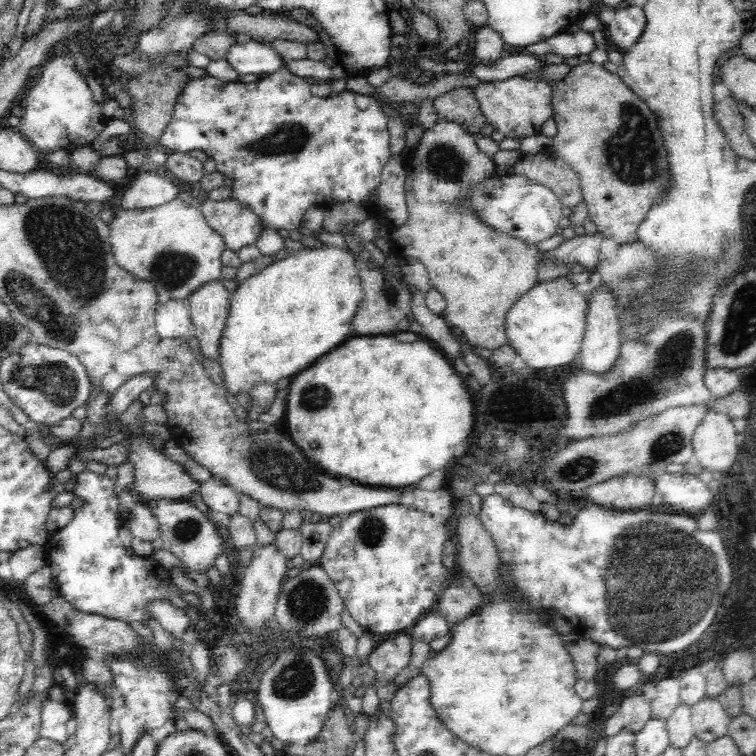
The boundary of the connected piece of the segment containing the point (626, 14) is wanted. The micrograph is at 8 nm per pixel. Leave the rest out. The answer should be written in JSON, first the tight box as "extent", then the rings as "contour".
{"extent":[604,6,646,48],"contour":[[[628,6],[615,11],[614,19],[604,28],[618,48],[632,48],[639,41],[646,26],[646,13],[642,7]]]}

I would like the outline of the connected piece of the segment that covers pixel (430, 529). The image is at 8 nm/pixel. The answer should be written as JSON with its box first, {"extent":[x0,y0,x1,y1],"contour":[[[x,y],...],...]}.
{"extent":[317,503,448,634],"contour":[[[400,503],[388,504],[347,514],[330,532],[324,554],[317,563],[334,581],[346,610],[362,627],[364,634],[394,634],[409,631],[442,594],[448,573],[443,562],[443,546],[448,537],[447,527],[427,512]]]}

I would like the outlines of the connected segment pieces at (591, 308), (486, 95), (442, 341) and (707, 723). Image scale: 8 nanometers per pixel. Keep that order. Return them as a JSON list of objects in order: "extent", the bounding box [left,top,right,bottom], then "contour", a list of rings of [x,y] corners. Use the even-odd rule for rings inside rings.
[{"extent":[580,283,621,374],"contour":[[[604,283],[592,290],[588,300],[588,313],[586,314],[586,330],[583,336],[580,356],[581,370],[589,374],[606,374],[615,366],[616,358],[620,352],[621,340],[619,338],[619,316],[615,310],[615,296],[611,294],[610,287]]]},{"extent":[474,82,552,139],"contour":[[[482,82],[474,88],[478,105],[486,117],[486,123],[502,132],[505,138],[522,139],[538,134],[542,124],[552,117],[552,86],[546,82]]]},{"extent":[410,288,463,358],"contour":[[[412,288],[410,308],[416,320],[422,326],[423,335],[436,341],[450,358],[462,358],[463,339],[451,333],[450,327],[442,315],[434,314],[426,304],[425,293]]]},{"extent":[691,697,731,744],"contour":[[[707,697],[691,706],[691,719],[695,736],[704,744],[727,734],[731,721],[722,704],[717,699]]]}]

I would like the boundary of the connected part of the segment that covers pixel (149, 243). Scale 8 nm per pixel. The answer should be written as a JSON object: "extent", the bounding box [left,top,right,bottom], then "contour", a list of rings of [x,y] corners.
{"extent":[109,198,226,300],"contour":[[[176,198],[156,208],[119,209],[109,226],[116,263],[136,278],[148,280],[166,300],[187,300],[201,287],[222,280],[220,256],[226,250],[226,243],[224,237],[208,225],[198,206],[187,206]]]}

